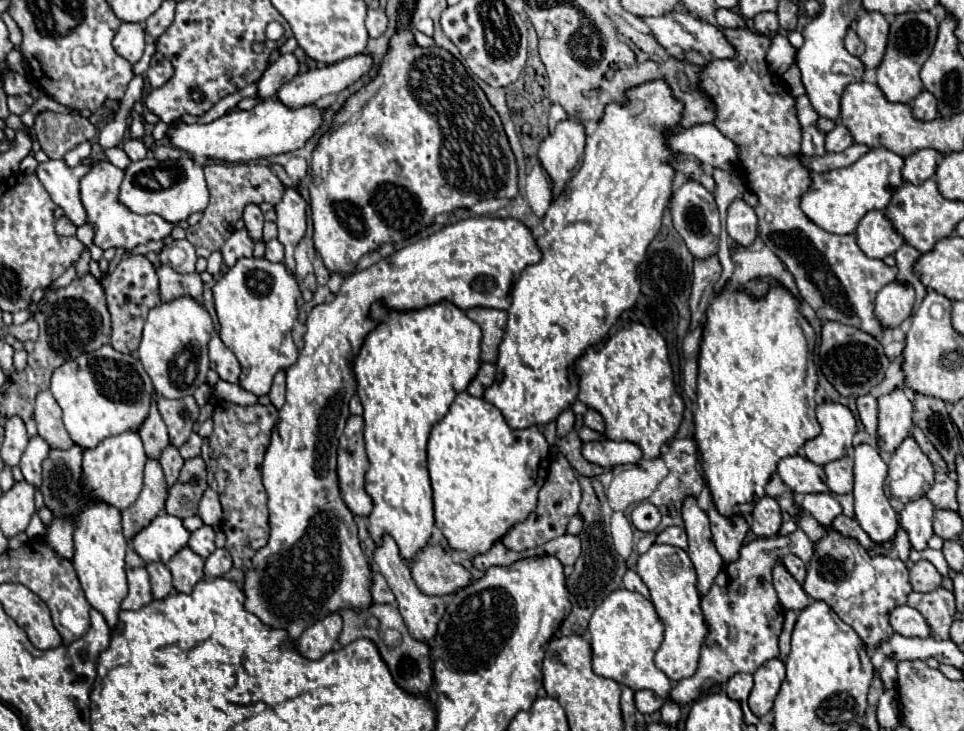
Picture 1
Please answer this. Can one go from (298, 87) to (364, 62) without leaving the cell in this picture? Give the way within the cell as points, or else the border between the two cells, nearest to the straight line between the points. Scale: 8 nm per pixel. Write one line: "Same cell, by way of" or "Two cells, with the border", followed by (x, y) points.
Same cell, by way of (331, 87)

